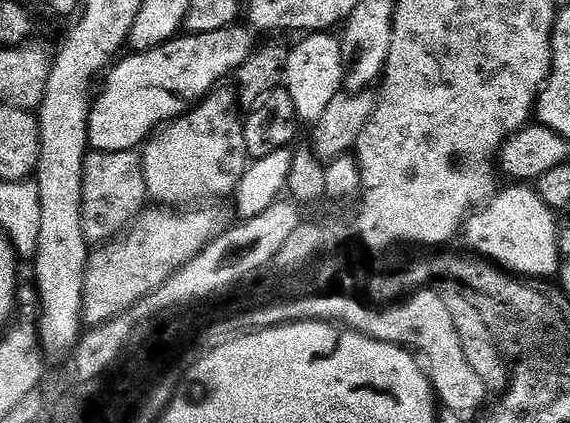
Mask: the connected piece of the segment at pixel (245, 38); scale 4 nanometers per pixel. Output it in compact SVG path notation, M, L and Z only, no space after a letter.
M233 25L218 33L184 33L153 51L125 54L107 72L108 80L95 96L88 118L89 148L102 153L143 148L157 131L207 99L208 94L227 80L224 78L228 74L229 78L239 71L253 53L252 38L253 32L247 26Z

